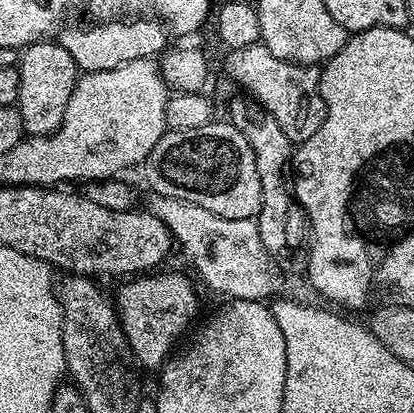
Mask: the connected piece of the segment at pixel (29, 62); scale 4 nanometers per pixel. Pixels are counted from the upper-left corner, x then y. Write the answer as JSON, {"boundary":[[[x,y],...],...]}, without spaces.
{"boundary":[[[40,40],[25,48],[19,58],[19,97],[16,105],[20,113],[21,126],[29,135],[49,135],[56,131],[61,124],[62,114],[65,113],[66,105],[69,103],[70,93],[76,87],[76,80],[79,78],[80,70],[76,62],[66,52],[66,49],[53,40]]]}

